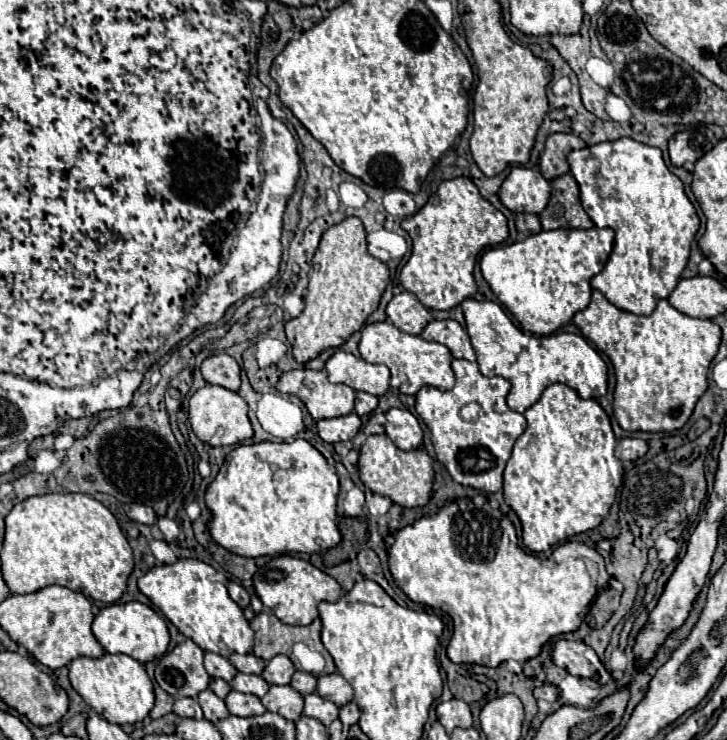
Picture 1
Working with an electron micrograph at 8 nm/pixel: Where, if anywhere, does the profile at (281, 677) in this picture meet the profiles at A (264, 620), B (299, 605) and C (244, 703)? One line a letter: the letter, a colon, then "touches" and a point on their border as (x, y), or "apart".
A: touches (280, 654)
B: apart
C: apart

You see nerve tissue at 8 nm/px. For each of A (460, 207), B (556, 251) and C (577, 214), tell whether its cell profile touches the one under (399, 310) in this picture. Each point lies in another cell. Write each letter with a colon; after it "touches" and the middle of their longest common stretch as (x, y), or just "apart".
A: touches (417, 297)
B: apart
C: apart

